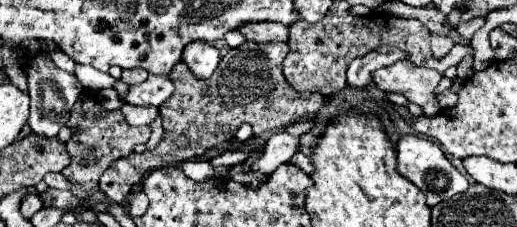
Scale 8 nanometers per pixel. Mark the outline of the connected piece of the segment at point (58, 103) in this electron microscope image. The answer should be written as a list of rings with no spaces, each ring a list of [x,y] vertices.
[[[32,59],[28,63],[28,67],[24,69],[26,77],[28,77],[28,87],[30,87],[30,119],[28,125],[32,127],[34,133],[44,135],[44,137],[56,137],[58,131],[66,125],[66,121],[70,119],[70,109],[76,103],[78,95],[84,91],[84,87],[80,85],[80,81],[58,69],[54,63],[46,63],[44,59]]]

